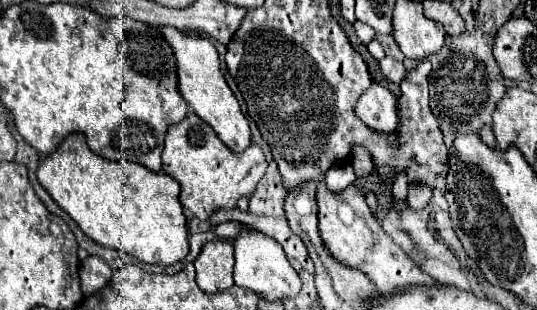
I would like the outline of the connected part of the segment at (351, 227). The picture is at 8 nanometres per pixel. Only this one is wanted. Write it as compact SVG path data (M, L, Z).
M324 181L318 183L318 231L320 237L324 241L324 247L328 249L328 253L332 253L332 257L336 257L336 261L340 261L342 265L348 265L350 269L360 269L362 273L366 273L366 277L382 291L382 293L396 293L396 289L406 289L412 285L440 285L434 277L430 277L426 271L422 271L422 267L418 267L418 263L414 263L382 229L382 225L374 219L372 211L368 209L368 205L364 203L364 195L350 185L346 191L332 195L326 187Z

